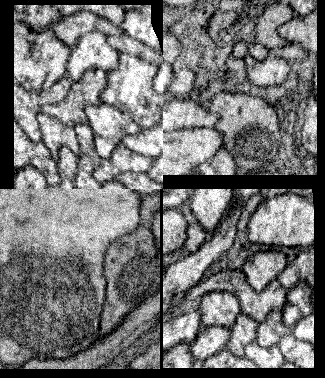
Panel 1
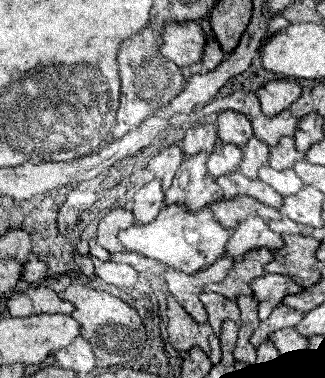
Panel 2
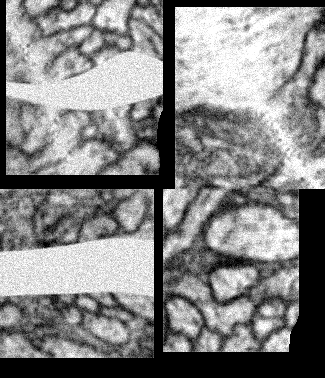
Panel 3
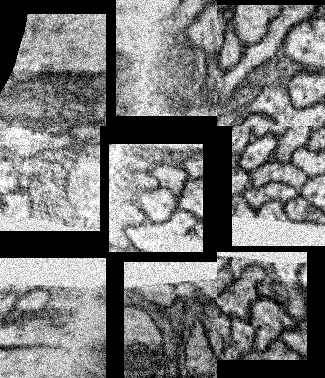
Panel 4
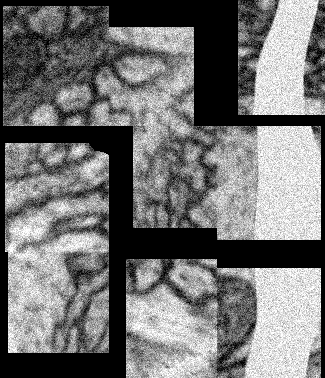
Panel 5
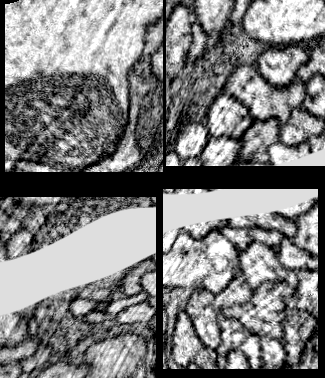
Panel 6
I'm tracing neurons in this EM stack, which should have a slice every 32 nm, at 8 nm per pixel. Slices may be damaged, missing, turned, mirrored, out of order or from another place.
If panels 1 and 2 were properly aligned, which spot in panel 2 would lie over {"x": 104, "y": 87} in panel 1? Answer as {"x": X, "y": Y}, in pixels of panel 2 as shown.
{"x": 268, "y": 261}

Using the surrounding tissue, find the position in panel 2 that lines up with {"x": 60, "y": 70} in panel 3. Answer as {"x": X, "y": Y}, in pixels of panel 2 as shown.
{"x": 246, "y": 235}

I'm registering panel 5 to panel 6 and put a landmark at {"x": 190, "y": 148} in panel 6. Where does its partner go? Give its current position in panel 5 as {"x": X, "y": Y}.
{"x": 74, "y": 103}

